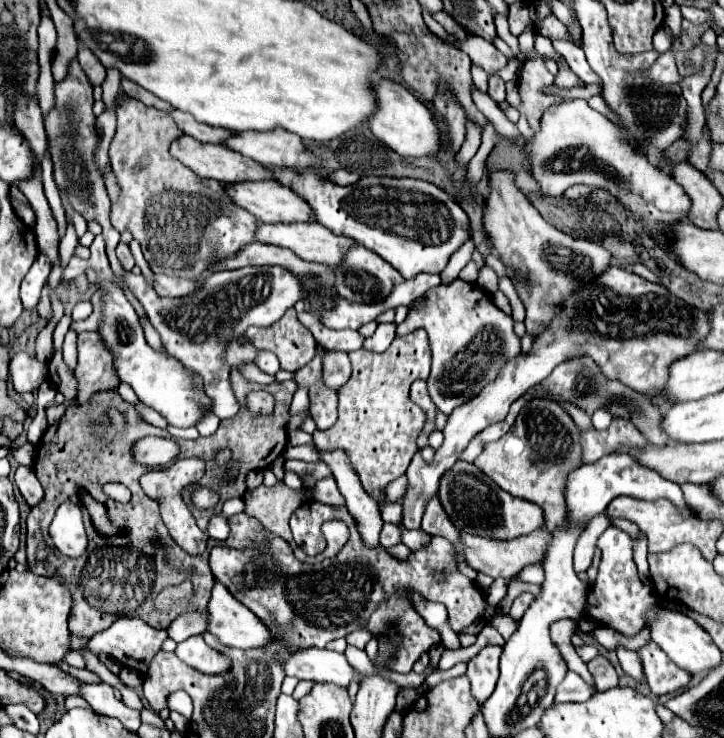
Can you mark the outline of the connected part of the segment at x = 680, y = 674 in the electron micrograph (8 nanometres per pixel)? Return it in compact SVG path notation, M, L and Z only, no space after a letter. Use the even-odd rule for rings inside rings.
M655 643L641 647L637 655L641 657L643 673L653 695L675 693L691 681L691 675L687 671L681 671L677 665L673 665L667 659L665 651Z

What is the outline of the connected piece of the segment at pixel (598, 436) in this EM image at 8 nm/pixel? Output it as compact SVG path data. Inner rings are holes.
M613 419L605 433L597 429L581 433L581 447L583 463L595 463L603 455L619 451L619 447L647 447L647 439L629 419Z

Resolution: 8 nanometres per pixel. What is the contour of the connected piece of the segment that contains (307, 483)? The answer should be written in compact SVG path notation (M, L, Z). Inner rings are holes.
M286 460L284 467L285 470L299 473L301 479L303 479L303 485L307 489L311 489L315 481L318 481L321 477L331 475L329 467L323 461L319 461L319 463L305 463L305 461L301 460ZM325 469L327 469L327 473L325 473Z

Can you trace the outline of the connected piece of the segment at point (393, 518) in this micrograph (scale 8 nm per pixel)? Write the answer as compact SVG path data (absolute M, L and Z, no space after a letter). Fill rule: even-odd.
M389 503L381 509L381 517L389 523L395 523L395 525L401 525L403 521L403 507L399 503Z

